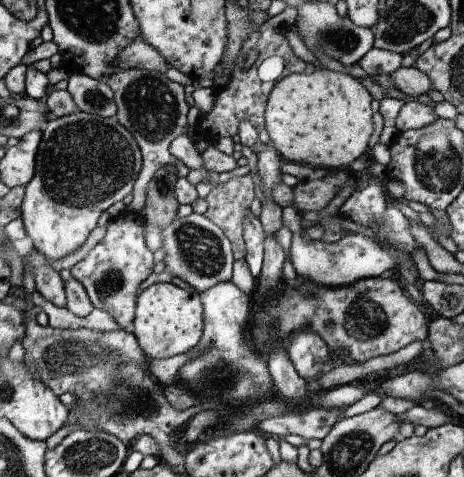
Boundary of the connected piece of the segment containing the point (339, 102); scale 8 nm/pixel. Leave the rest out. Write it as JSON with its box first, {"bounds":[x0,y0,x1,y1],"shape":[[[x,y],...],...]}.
{"bounds":[265,68,372,175],"shape":[[[323,68],[312,74],[293,73],[274,86],[266,104],[265,129],[272,146],[286,160],[342,175],[370,149],[372,101],[362,82],[350,74]]]}

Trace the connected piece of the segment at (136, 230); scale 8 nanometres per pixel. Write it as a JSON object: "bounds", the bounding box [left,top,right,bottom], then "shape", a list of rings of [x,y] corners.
{"bounds":[72,213,154,330],"shape":[[[120,213],[115,219],[107,218],[104,238],[94,246],[84,260],[72,269],[72,277],[84,286],[90,303],[97,309],[108,312],[122,330],[135,321],[139,286],[153,272],[154,254],[148,250],[142,236],[142,220]]]}

